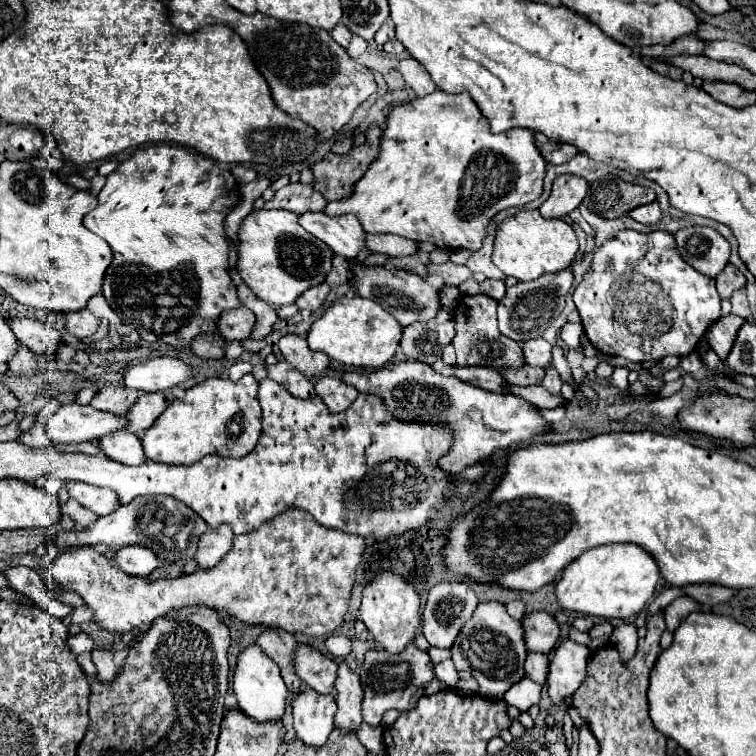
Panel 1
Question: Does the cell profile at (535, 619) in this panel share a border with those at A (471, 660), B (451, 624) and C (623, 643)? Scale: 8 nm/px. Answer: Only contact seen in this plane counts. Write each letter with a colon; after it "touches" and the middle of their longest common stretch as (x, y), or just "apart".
A: touches (523, 636)
B: apart
C: apart

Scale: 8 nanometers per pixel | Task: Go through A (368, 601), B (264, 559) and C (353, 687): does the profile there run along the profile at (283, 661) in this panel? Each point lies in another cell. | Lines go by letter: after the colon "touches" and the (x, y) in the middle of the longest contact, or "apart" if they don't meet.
A: apart
B: touches (281, 627)
C: apart

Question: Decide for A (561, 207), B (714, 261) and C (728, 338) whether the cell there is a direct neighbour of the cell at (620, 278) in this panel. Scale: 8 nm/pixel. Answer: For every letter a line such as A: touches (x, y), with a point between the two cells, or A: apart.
A: apart
B: touches (687, 262)
C: touches (711, 326)

